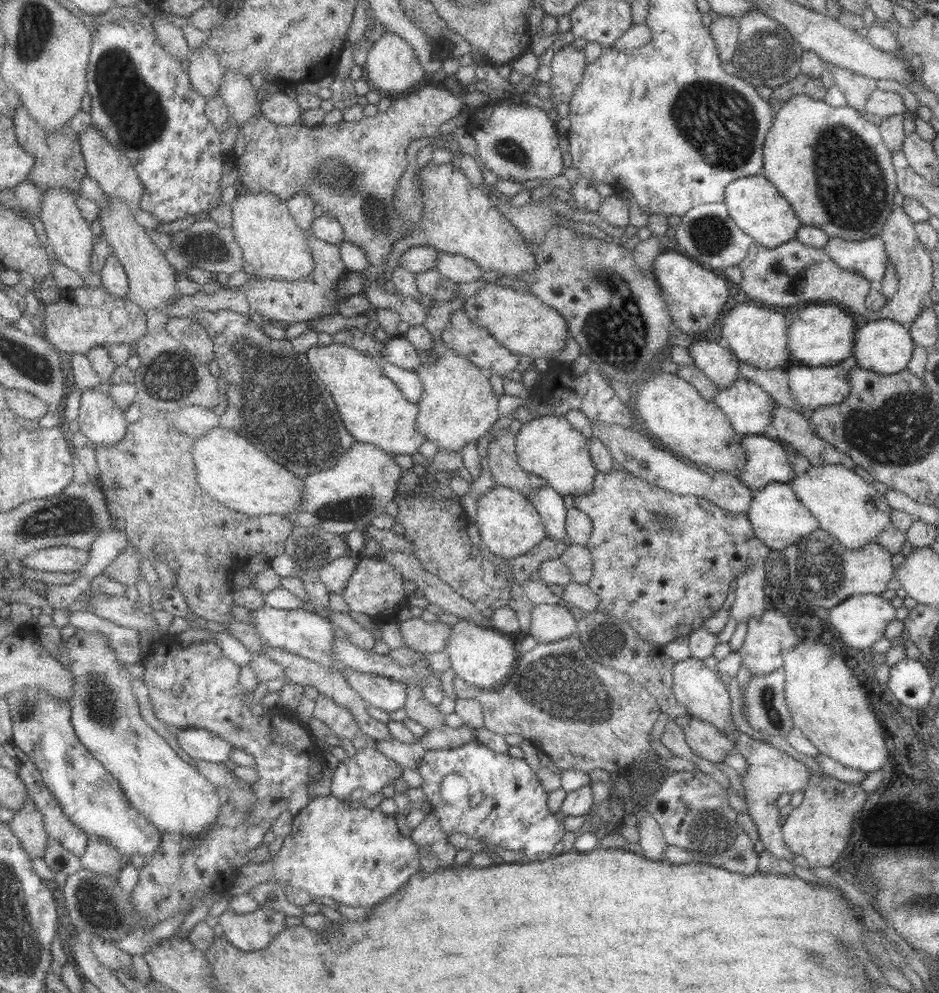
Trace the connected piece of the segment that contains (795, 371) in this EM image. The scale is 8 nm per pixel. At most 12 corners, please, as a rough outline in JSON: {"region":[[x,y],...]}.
{"region":[[797,364],[786,370],[803,411],[839,405],[850,395],[858,365]]}

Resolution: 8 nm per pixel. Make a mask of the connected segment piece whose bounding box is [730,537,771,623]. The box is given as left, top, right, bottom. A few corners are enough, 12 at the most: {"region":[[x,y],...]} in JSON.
{"region":[[748,541],[749,565],[736,579],[730,608],[737,622],[758,620],[770,547]]}

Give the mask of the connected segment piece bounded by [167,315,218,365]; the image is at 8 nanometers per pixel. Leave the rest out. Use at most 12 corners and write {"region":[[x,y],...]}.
{"region":[[194,315],[171,318],[170,333],[210,365],[214,339]]}

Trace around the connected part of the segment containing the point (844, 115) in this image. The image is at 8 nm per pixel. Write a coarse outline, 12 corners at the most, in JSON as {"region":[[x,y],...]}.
{"region":[[799,94],[762,174],[804,226],[881,236],[897,174],[879,126]]}

